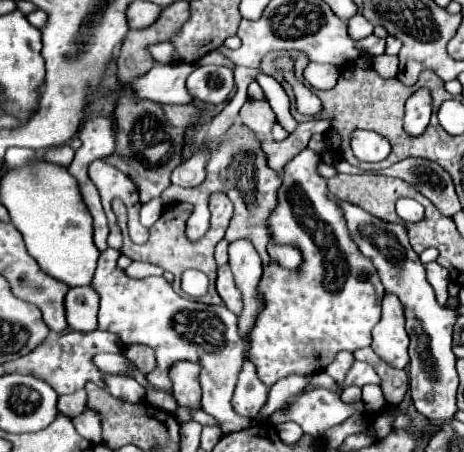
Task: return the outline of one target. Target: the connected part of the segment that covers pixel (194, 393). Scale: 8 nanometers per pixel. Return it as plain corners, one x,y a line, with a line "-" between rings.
191,361
175,363
169,371
169,379
173,383
173,395
177,399
175,417
179,423
191,419
189,409
197,409
201,403
201,383
199,383
199,365

